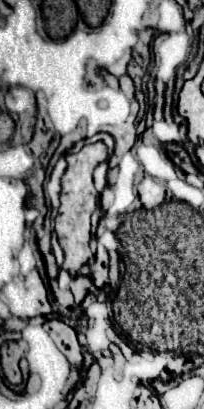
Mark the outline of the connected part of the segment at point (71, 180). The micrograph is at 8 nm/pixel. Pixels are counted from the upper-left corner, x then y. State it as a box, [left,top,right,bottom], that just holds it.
[55,142,109,276]

